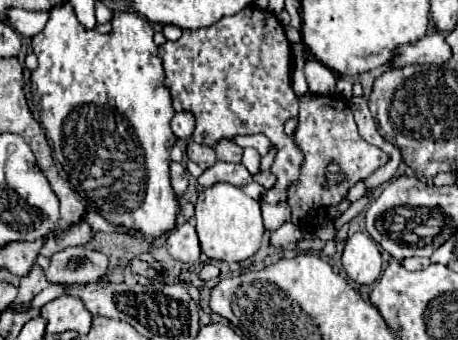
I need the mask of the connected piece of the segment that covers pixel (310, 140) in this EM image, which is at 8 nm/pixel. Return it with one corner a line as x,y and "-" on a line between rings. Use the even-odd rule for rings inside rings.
306,96
306,100
300,98
300,116
298,116
298,128
294,132
294,142
304,152
304,164
300,180
290,186
288,192
288,206
291,210
291,221
296,226
305,225
307,222
308,210
314,204
320,206
336,206
346,198
348,190
360,182
366,180
374,170
384,166
388,162
388,154
378,150
376,146
362,140
358,134
350,104
338,96
-
338,164
340,172
346,176
344,182
326,186
328,180
328,166

